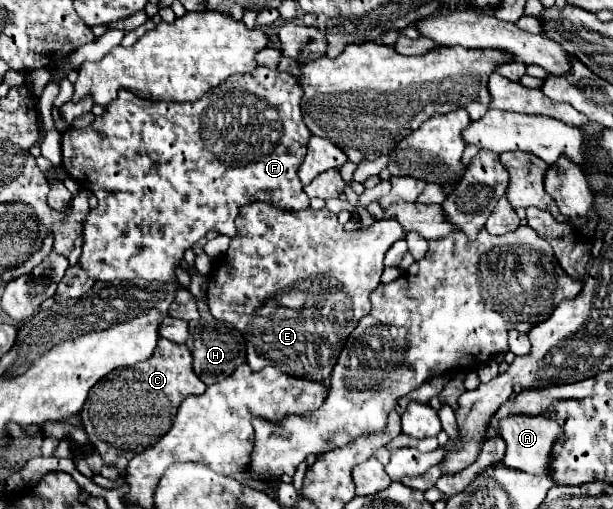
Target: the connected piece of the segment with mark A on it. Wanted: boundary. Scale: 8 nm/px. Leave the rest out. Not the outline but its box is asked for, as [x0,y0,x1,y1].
[501,416,561,478]

